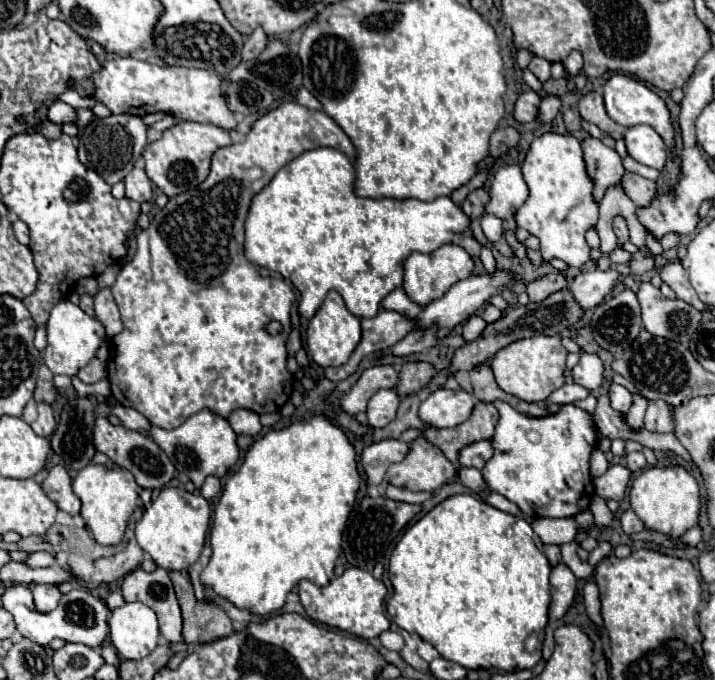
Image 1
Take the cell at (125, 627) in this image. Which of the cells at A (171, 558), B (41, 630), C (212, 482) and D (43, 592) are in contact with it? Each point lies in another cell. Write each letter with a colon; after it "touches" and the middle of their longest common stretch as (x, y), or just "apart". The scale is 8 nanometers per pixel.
A: apart
B: touches (108, 625)
C: apart
D: apart

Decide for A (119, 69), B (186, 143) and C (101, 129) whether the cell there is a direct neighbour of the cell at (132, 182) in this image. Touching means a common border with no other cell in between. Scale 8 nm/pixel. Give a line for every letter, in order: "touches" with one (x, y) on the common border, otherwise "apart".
A: apart
B: touches (149, 178)
C: touches (128, 172)

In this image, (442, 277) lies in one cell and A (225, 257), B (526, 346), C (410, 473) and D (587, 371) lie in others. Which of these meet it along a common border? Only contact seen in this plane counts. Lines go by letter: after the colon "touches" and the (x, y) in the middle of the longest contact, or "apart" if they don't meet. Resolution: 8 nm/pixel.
A: apart
B: apart
C: apart
D: apart

